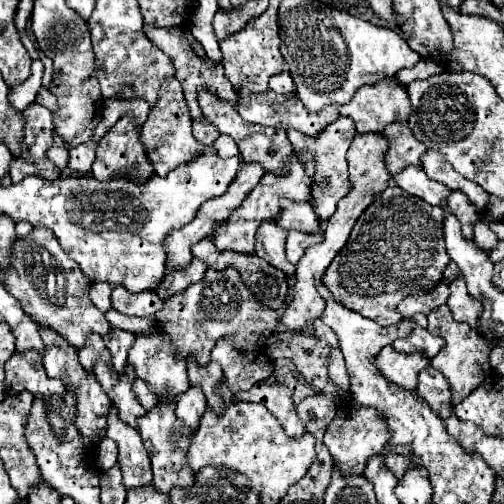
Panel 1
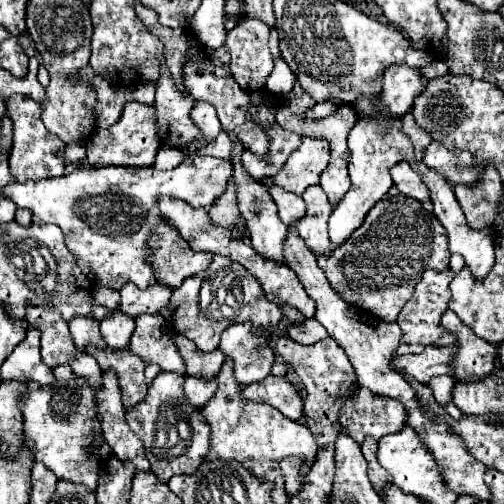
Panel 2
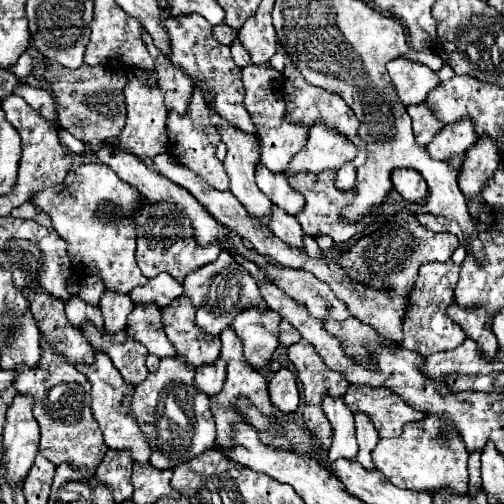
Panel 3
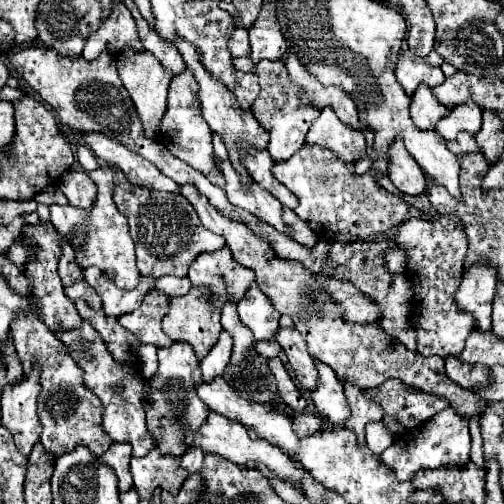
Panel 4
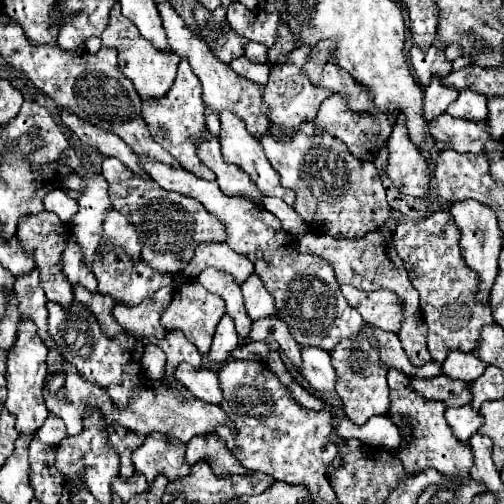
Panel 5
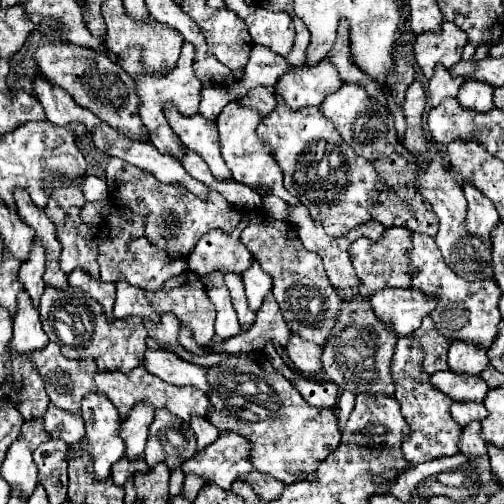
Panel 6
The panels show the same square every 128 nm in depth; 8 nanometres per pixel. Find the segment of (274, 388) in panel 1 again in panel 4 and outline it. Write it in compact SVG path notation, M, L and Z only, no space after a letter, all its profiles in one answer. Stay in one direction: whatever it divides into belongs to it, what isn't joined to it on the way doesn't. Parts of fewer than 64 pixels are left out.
M272 358L268 360L268 368L270 372L274 374L276 378L276 384L278 384L278 392L280 392L280 398L286 406L290 406L292 410L304 410L308 406L306 398L302 398L302 394L298 392L298 388L294 386L292 378L288 376L284 364L280 362L280 358Z

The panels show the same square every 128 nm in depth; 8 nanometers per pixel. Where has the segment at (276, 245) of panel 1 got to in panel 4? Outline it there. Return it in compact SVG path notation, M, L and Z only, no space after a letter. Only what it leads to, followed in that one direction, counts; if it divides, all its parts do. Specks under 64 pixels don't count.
M180 40L180 44L176 44L176 48L178 48L178 52L182 54L186 66L194 72L196 82L198 82L198 86L200 86L198 96L200 96L200 108L202 108L204 120L208 122L208 126L210 126L214 132L218 132L218 134L224 138L234 168L242 174L242 182L248 184L252 178L250 178L250 174L246 172L246 168L240 164L240 146L238 146L238 144L244 142L244 144L252 144L254 148L266 148L266 146L268 146L268 132L260 126L258 120L254 120L254 116L252 116L250 110L242 110L242 108L240 108L236 96L232 94L230 88L226 88L226 86L222 84L222 80L216 80L210 72L206 72L206 68L202 66L200 54L196 52L196 46L194 46L194 44L188 44L186 40Z

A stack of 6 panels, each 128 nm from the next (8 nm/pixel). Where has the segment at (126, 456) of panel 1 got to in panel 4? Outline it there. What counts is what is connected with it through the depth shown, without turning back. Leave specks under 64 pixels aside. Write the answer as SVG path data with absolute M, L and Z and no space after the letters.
M86 320L82 322L80 328L74 328L72 332L54 332L54 336L58 340L62 340L62 344L68 348L70 356L74 358L74 362L82 368L84 384L100 398L100 402L104 406L102 426L104 426L106 434L114 442L130 442L134 448L134 456L146 456L146 452L156 448L150 434L146 432L146 416L144 416L144 408L142 408L142 400L140 400L142 390L144 390L142 372L130 364L116 362L112 358L112 354L108 352L102 336Z

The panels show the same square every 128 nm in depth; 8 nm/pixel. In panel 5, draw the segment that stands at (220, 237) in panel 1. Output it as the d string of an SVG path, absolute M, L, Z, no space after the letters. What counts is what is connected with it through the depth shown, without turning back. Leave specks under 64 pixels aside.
M332 94L324 100L314 122L320 130L328 130L332 136L340 138L360 160L374 160L378 150L384 148L378 118L370 112L352 112L344 96Z

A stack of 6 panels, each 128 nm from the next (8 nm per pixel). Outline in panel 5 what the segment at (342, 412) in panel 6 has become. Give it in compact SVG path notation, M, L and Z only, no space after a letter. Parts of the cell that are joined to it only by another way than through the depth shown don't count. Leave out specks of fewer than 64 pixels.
M344 416L340 420L340 424L336 426L336 432L340 432L340 436L344 436L348 440L356 438L364 444L380 446L384 450L396 450L400 444L398 428L394 426L394 422L388 416L372 416L362 426L352 424L352 420L348 420L348 416Z

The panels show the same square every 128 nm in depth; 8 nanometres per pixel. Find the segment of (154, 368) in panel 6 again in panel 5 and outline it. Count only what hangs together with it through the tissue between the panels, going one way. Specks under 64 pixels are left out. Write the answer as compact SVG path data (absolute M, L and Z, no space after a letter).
M180 364L174 372L176 380L190 390L196 398L212 404L220 404L220 384L218 384L218 374L212 368L192 368L190 364Z

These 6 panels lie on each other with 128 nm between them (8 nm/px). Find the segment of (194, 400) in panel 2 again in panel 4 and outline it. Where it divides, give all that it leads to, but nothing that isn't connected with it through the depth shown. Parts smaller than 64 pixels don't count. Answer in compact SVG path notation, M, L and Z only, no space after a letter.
M222 330L220 340L214 344L214 348L208 352L208 356L200 362L202 376L206 382L224 374L228 360L230 360L230 354L232 354L232 336L228 336L228 332Z

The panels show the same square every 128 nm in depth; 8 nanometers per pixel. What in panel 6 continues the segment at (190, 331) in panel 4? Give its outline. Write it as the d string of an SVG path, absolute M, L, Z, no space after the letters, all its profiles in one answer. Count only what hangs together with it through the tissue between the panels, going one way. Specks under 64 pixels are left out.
M182 272L180 276L164 282L164 288L160 288L160 292L144 292L148 296L148 302L152 304L152 308L158 312L158 314L164 314L164 312L172 312L178 316L178 320L188 326L192 332L194 332L194 340L206 348L212 338L214 338L214 318L216 318L216 310L214 310L214 304L210 302L208 294L206 294L206 288L202 284L202 278L196 274L196 272Z

